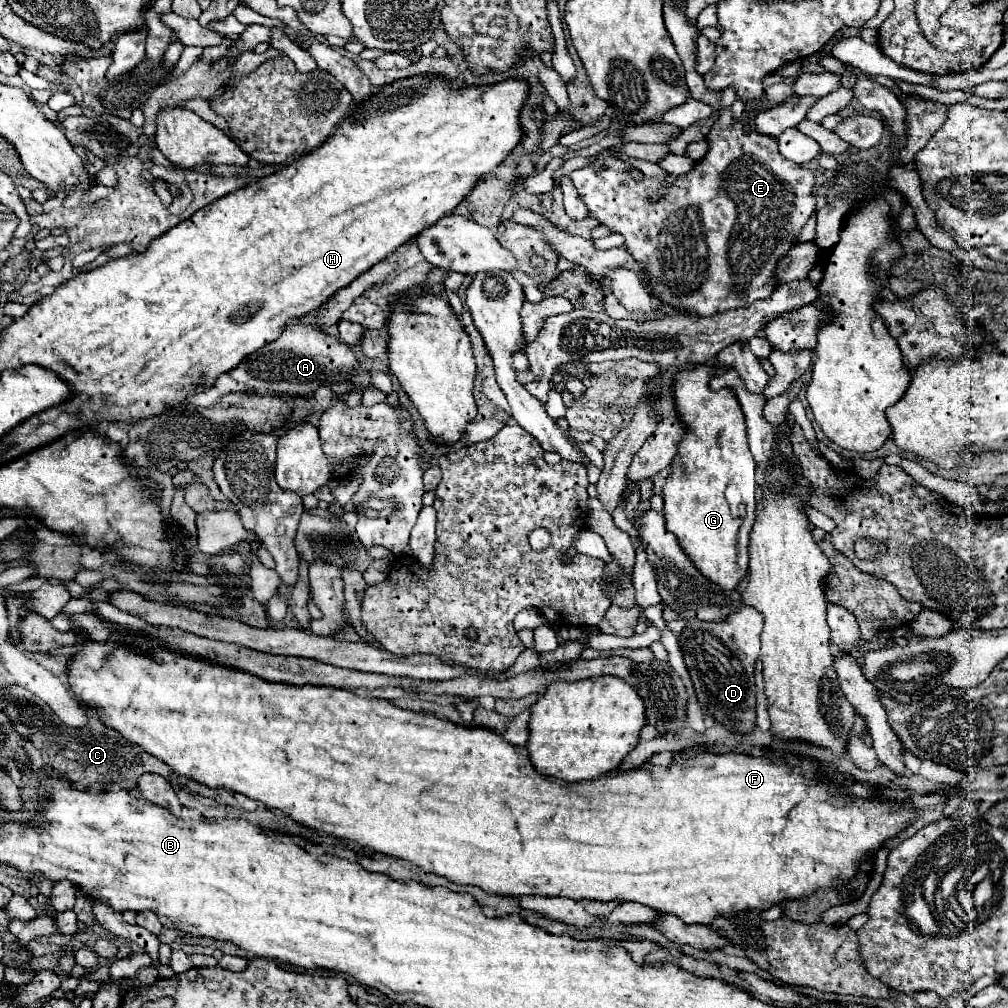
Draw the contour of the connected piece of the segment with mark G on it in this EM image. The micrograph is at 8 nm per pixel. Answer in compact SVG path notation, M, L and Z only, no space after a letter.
M697 365L693 369L681 369L675 375L673 383L673 401L677 405L677 415L685 425L685 435L677 447L677 455L669 465L669 477L663 485L663 499L665 499L665 523L671 533L677 535L683 551L693 559L695 567L713 583L735 589L739 581L747 575L749 567L749 533L755 523L755 459L749 451L747 431L745 431L745 417L741 405L737 403L737 395L723 387L713 391L709 381L721 369L715 365Z

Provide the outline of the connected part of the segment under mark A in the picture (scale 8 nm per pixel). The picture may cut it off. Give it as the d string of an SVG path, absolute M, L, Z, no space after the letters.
M303 323L287 325L281 339L267 343L265 347L261 347L261 351L249 355L249 359L245 359L245 363L241 363L241 367L237 367L237 371L231 371L229 375L247 389L291 397L311 397L319 385L329 385L335 397L343 399L353 391L363 393L373 385L371 373L361 367L357 355L349 345L313 325Z

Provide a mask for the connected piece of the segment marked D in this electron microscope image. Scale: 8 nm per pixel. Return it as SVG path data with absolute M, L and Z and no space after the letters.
M741 607L723 623L689 619L679 635L679 647L689 669L699 705L733 733L751 733L757 719L755 661L759 657L759 635L763 629L761 613Z

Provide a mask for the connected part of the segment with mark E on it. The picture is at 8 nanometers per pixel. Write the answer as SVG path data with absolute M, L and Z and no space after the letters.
M719 111L719 119L715 121L713 129L709 131L709 153L687 173L687 175L681 175L677 177L677 181L669 187L665 199L661 199L659 203L651 203L651 197L655 195L655 191L663 185L663 181L667 177L645 177L641 181L633 181L629 171L631 167L615 157L605 157L605 159L597 159L595 163L591 163L589 167L585 169L579 169L579 171L573 171L571 173L571 179L573 179L573 185L581 197L581 201L587 205L587 209L597 215L599 223L611 227L611 231L615 233L621 233L625 237L625 249L635 257L635 261L641 261L647 265L647 275L649 275L649 289L653 291L653 295L657 295L657 299L661 299L663 303L667 305L673 305L673 307L681 307L685 313L697 313L697 315L715 315L715 313L721 313L721 311L729 311L729 309L739 309L739 307L749 307L753 301L759 301L759 299L765 299L771 295L773 287L777 287L777 279L775 279L775 267L777 267L777 261L781 259L781 255L785 255L793 245L795 245L795 237L799 235L801 227L807 223L807 219L811 217L811 213L815 211L815 197L813 197L813 183L815 183L815 177L811 171L807 171L803 165L797 165L789 159L785 159L779 151L777 151L777 141L769 135L761 135L761 133L745 133L741 129L741 121L733 121L731 119L731 111Z

